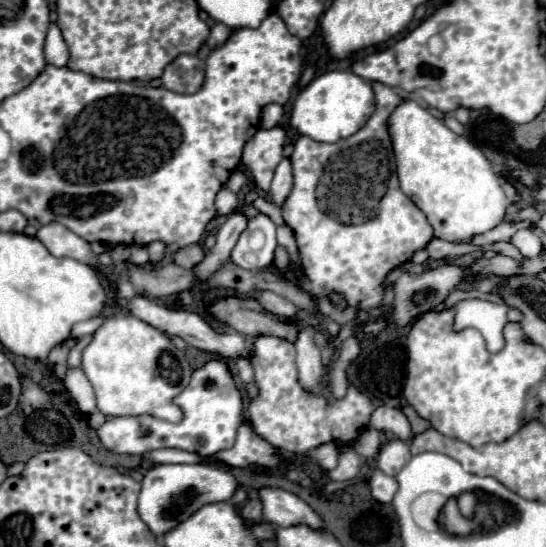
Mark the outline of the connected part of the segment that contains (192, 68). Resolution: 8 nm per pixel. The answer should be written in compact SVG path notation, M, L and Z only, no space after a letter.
M178 56L172 64L166 66L162 74L162 84L178 94L194 94L204 82L204 60L198 56Z

